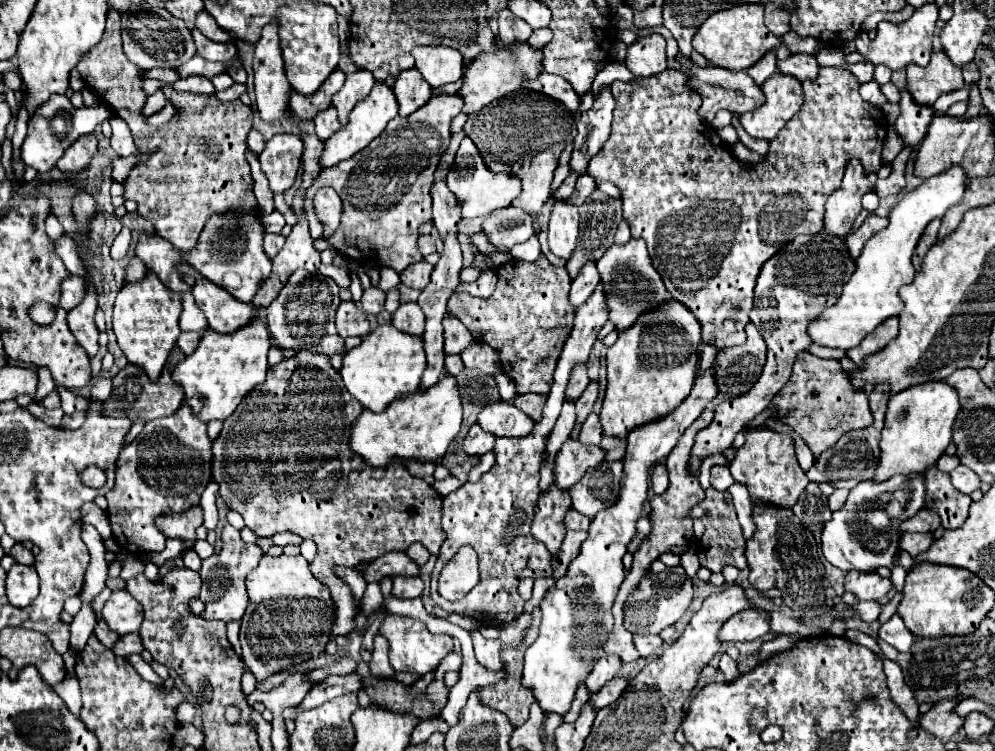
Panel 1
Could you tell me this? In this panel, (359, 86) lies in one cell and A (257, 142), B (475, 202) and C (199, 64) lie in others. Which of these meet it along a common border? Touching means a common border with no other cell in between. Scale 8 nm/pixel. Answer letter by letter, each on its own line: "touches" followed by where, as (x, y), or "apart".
A: apart
B: apart
C: apart

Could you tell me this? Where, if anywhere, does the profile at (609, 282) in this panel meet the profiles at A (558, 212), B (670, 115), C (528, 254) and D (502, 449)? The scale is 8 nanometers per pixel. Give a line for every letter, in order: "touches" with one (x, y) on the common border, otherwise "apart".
A: apart
B: touches (654, 266)
C: apart
D: touches (604, 301)

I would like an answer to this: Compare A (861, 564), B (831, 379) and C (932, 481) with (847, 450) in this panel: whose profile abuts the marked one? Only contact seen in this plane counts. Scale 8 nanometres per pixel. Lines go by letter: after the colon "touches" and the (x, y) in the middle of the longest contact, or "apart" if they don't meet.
A: touches (860, 482)
B: touches (852, 430)
C: apart

